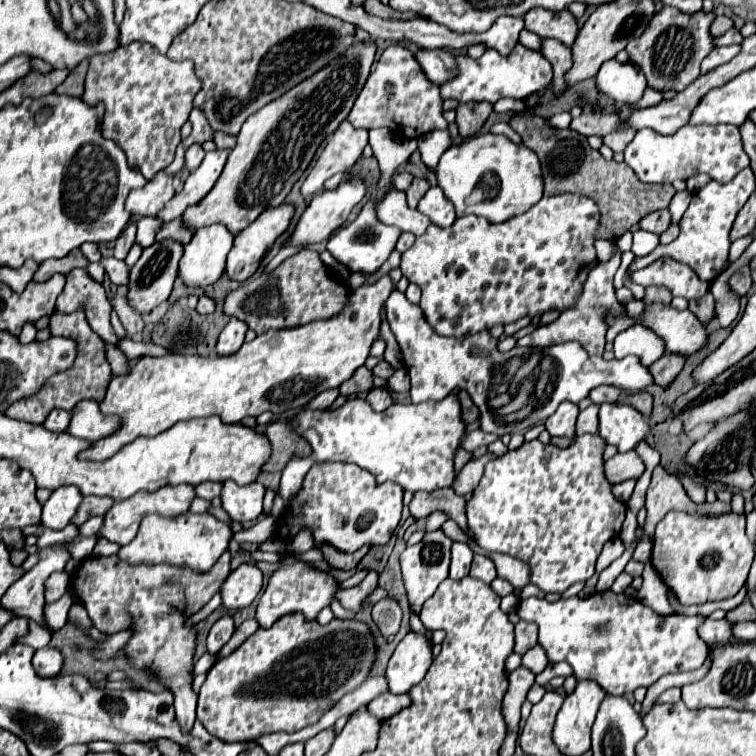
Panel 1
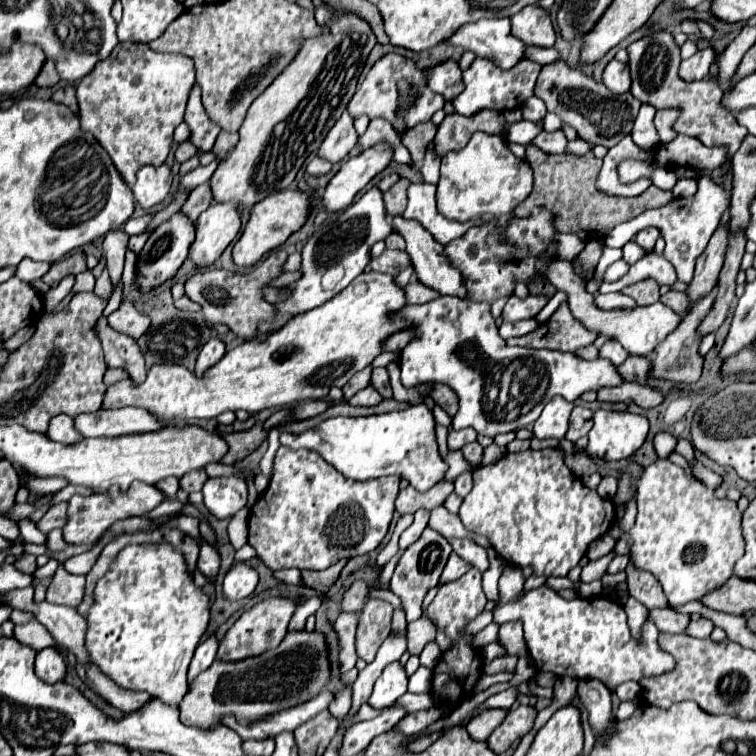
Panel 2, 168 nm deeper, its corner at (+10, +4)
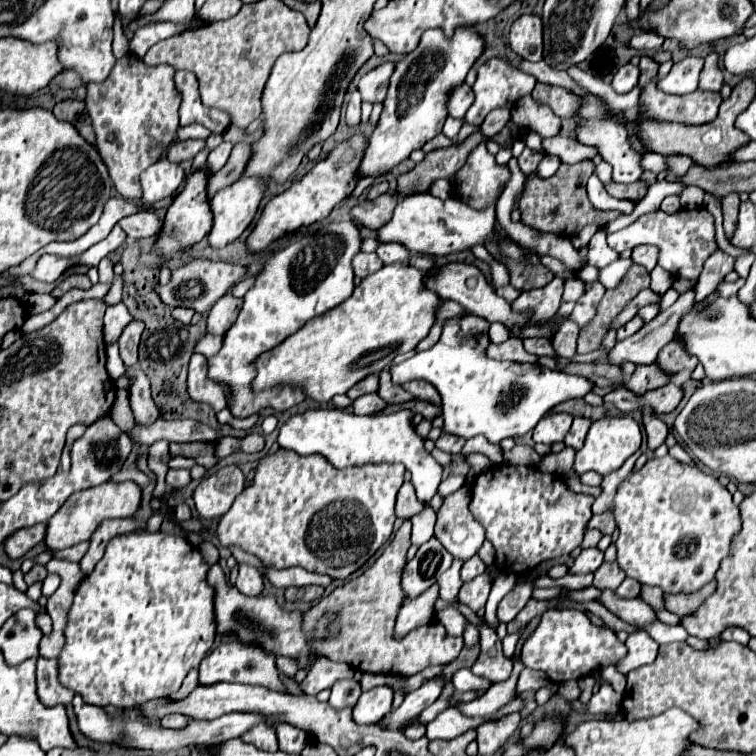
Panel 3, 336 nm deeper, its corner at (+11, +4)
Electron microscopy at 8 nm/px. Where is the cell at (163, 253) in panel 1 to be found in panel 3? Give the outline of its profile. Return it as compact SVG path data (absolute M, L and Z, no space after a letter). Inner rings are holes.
M201 165L195 173L187 175L185 179L185 187L175 195L173 203L167 209L167 217L165 217L165 231L163 235L157 239L159 245L159 253L161 255L175 255L185 251L187 247L191 247L193 243L201 241L205 235L209 235L209 229L213 227L213 213L209 209L209 197L205 193L205 181L209 179L209 169L207 165Z

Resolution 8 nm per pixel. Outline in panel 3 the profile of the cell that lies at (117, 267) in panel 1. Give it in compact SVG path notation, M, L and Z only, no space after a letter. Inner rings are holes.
M133 321L131 325L127 325L127 329L123 331L123 335L119 339L119 351L121 351L121 359L123 359L125 367L133 367L137 363L137 347L139 347L143 329L145 329L145 325L141 321Z

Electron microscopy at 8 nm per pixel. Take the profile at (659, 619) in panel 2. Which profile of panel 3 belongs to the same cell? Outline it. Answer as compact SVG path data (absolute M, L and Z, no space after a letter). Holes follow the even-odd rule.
M605 589L597 601L609 609L613 615L617 615L619 619L631 623L631 625L637 625L637 627L645 627L655 619L655 611L651 609L651 605L647 605L643 599L635 597L635 599L623 599L623 597L617 597L613 591Z

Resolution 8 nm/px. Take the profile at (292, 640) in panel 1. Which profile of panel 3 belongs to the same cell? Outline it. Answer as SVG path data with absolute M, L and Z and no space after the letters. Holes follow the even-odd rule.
M171 713L171 715L165 715L163 719L161 719L161 727L165 727L165 729L181 729L181 727L185 727L187 725L187 721L189 721L189 717L187 715L181 715L181 713Z

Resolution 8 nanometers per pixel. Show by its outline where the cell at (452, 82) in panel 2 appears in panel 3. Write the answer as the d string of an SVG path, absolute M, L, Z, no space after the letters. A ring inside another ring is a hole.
M461 85L459 89L455 89L451 95L449 95L449 115L451 117L457 117L457 119L463 119L467 109L471 107L473 103L473 91L469 85Z

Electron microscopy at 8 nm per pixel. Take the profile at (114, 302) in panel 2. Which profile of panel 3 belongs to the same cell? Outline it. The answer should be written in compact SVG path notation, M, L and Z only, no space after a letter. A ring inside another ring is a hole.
M117 342L106 348L106 369L112 380L118 380L125 371L124 363L120 357Z

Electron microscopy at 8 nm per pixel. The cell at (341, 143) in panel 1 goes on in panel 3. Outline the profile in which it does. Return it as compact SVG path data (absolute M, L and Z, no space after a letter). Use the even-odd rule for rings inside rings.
M353 91L353 95L349 97L349 103L347 103L347 113L345 113L345 121L347 125L355 127L361 119L361 95L359 91Z

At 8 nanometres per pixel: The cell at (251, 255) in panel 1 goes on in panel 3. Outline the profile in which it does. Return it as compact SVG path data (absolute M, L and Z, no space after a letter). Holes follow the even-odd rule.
M353 135L347 141L335 145L333 151L323 161L315 163L315 167L305 177L295 181L287 191L273 197L265 205L261 219L257 221L253 233L247 239L247 247L253 251L263 251L279 237L283 237L287 233L295 233L301 227L307 227L307 225L313 225L313 223L325 219L331 213L331 209L335 205L339 205L341 201L345 201L353 193L355 185L359 183L361 175L357 173L357 169L359 169L361 157L365 155L365 149L367 149L365 135Z

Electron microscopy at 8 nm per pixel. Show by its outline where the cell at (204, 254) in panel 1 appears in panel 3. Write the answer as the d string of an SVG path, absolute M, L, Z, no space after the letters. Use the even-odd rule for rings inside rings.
M241 177L233 185L227 185L225 189L215 193L215 197L211 199L211 209L213 209L213 217L215 217L213 229L209 233L211 247L219 249L219 247L229 245L231 241L235 241L231 237L239 237L251 225L251 221L261 205L261 199L265 195L265 187L267 187L267 181L257 181L257 177Z

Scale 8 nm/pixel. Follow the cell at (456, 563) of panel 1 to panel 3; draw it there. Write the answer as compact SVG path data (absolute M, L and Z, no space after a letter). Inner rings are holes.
M473 555L469 561L465 561L465 565L463 565L463 569L461 569L461 579L467 583L467 581L471 581L473 577L481 575L483 571L485 571L485 563L479 559L479 555Z

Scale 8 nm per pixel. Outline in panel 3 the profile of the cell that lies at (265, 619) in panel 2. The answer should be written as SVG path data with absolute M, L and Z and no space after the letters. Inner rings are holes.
M239 641L223 643L215 651L211 651L203 663L199 665L199 685L215 685L215 683L249 683L249 685L263 685L269 689L281 689L279 671L275 667L275 657L267 655L261 647L245 645Z

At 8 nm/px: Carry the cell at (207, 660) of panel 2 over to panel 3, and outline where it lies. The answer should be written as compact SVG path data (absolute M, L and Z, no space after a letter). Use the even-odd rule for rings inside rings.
M193 669L193 671L185 677L185 681L183 681L181 689L179 689L177 693L169 695L167 699L169 699L169 701L181 701L181 699L185 699L185 697L195 689L195 687L197 687L197 669Z

